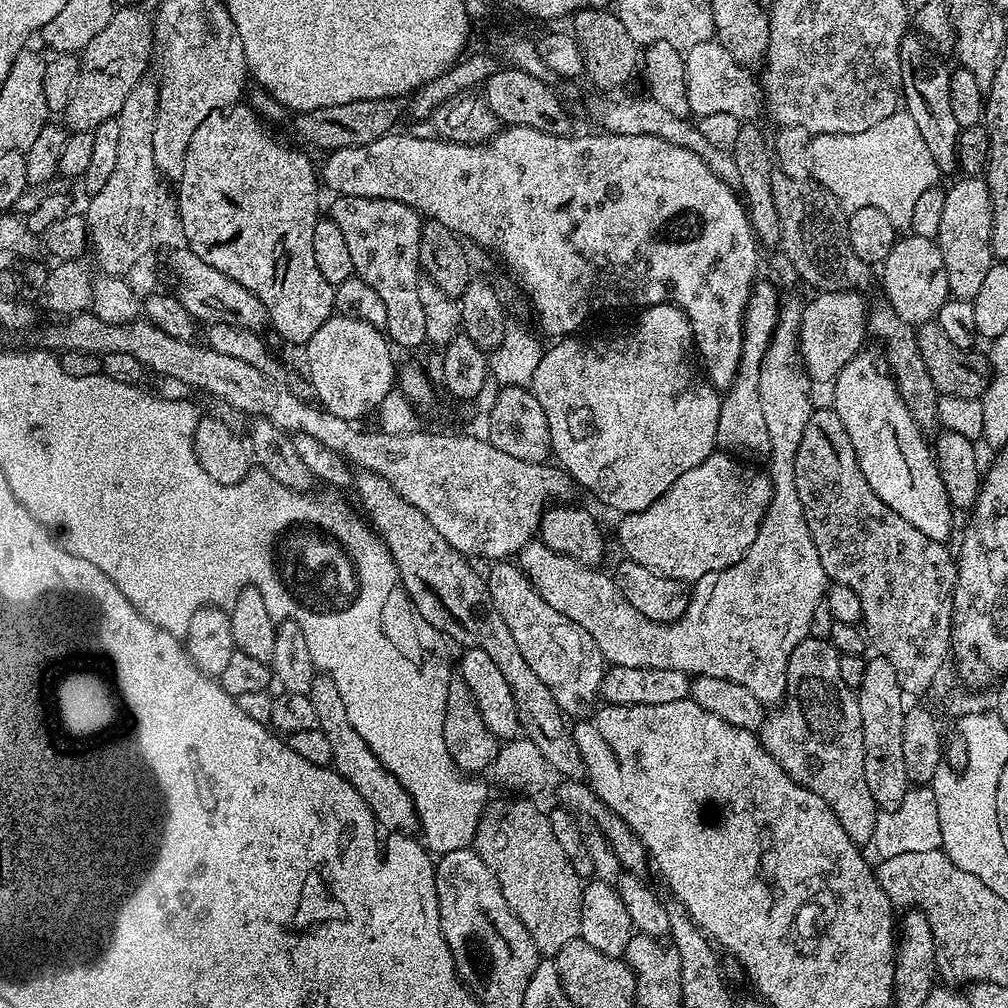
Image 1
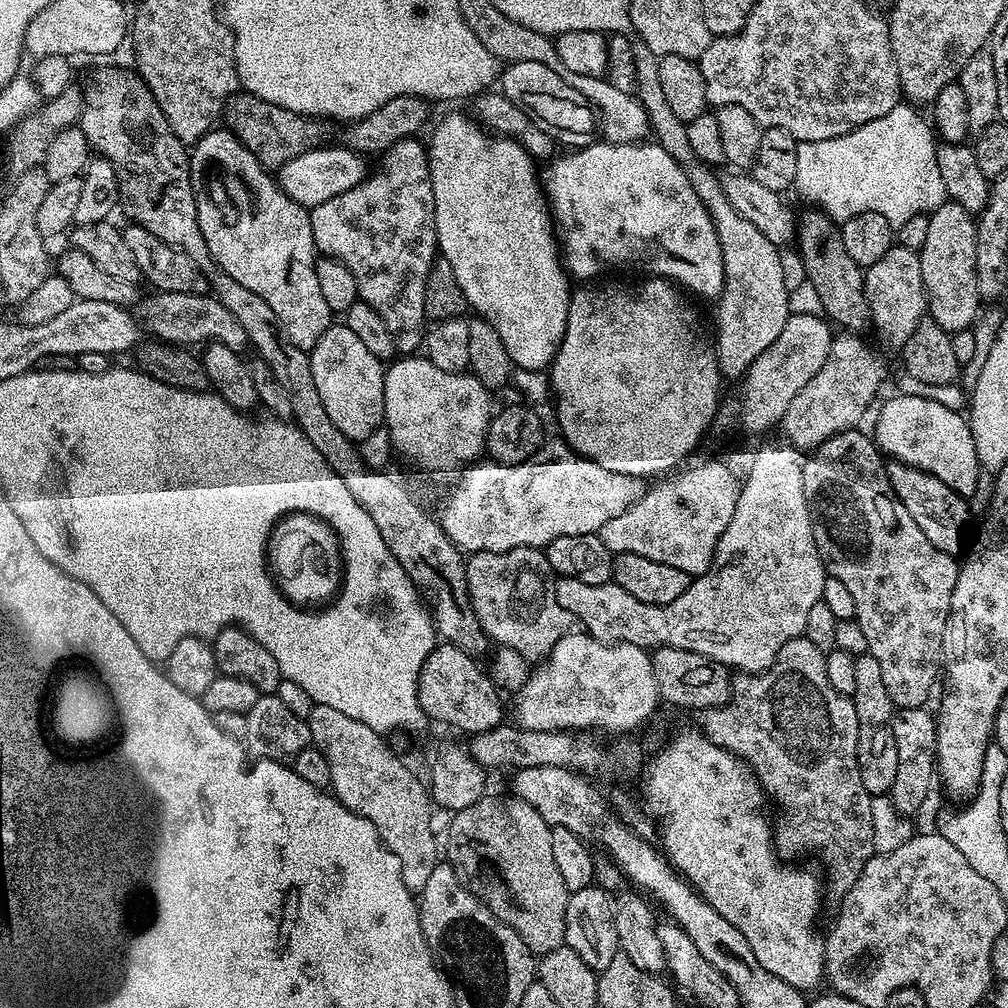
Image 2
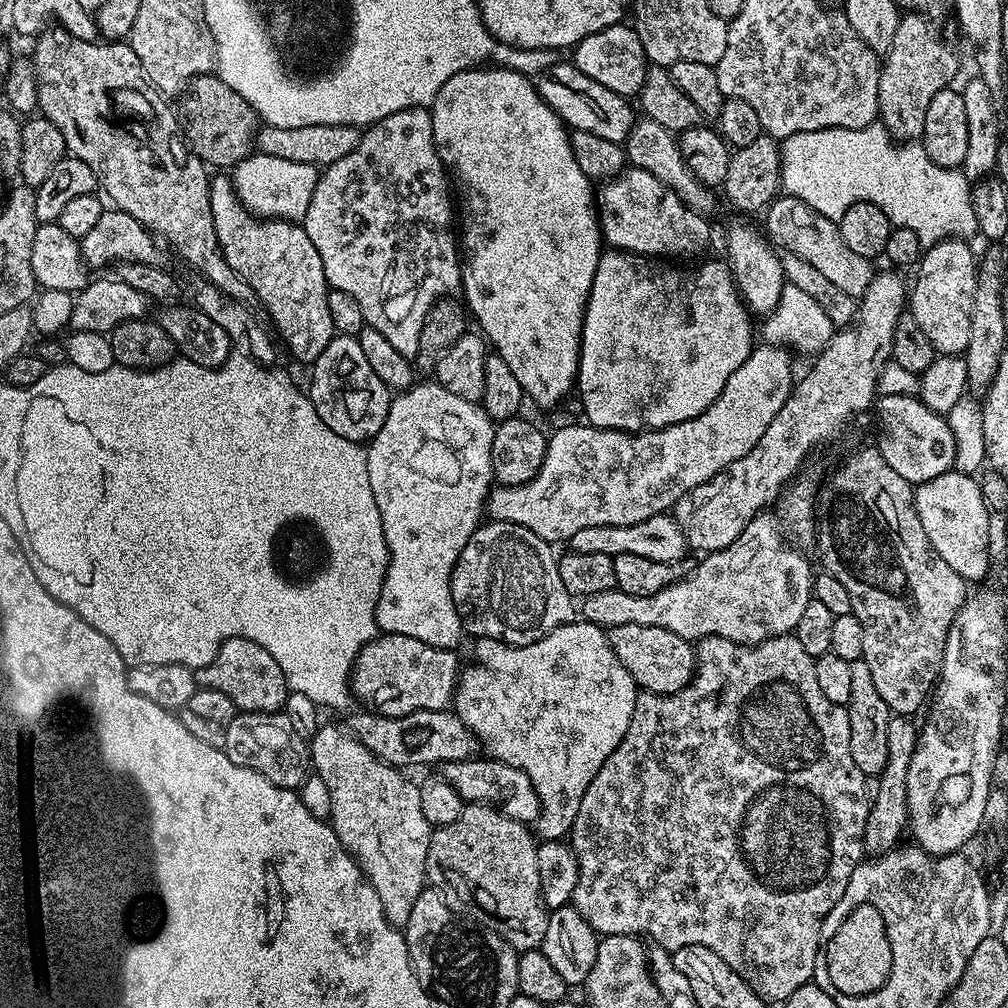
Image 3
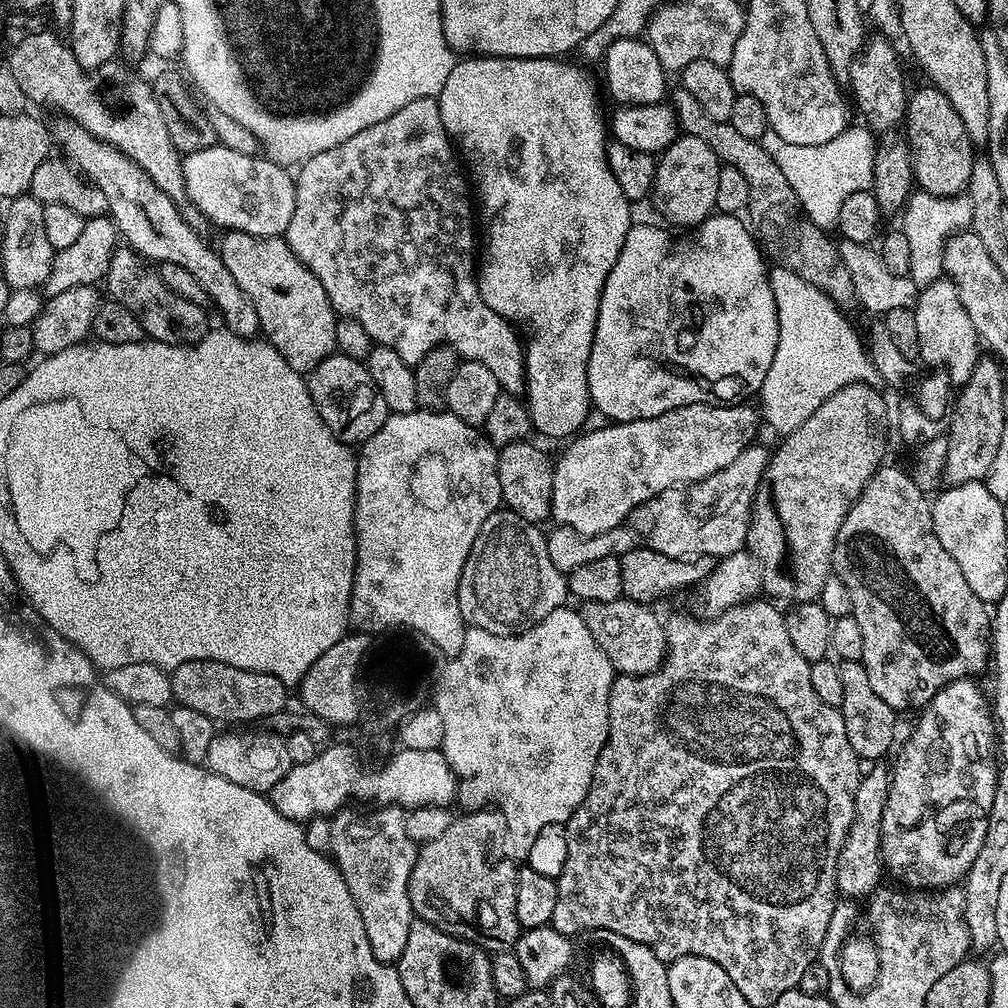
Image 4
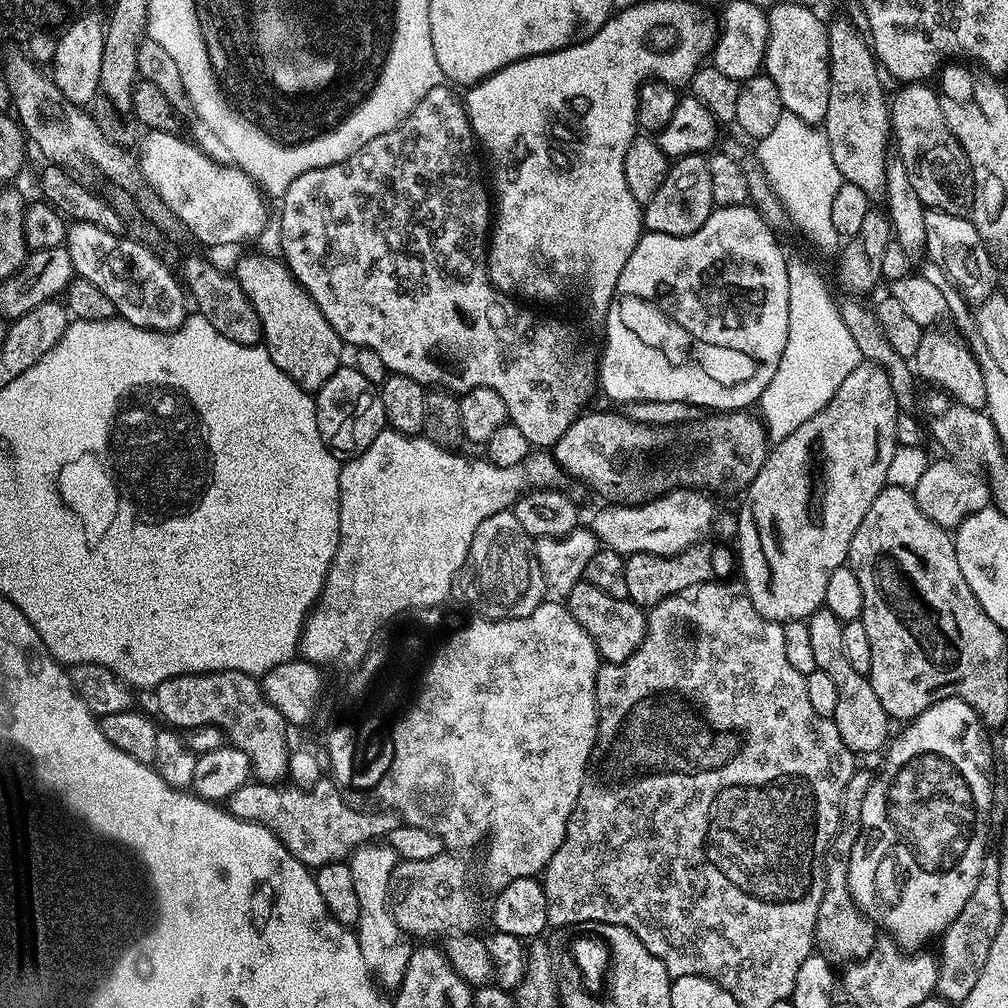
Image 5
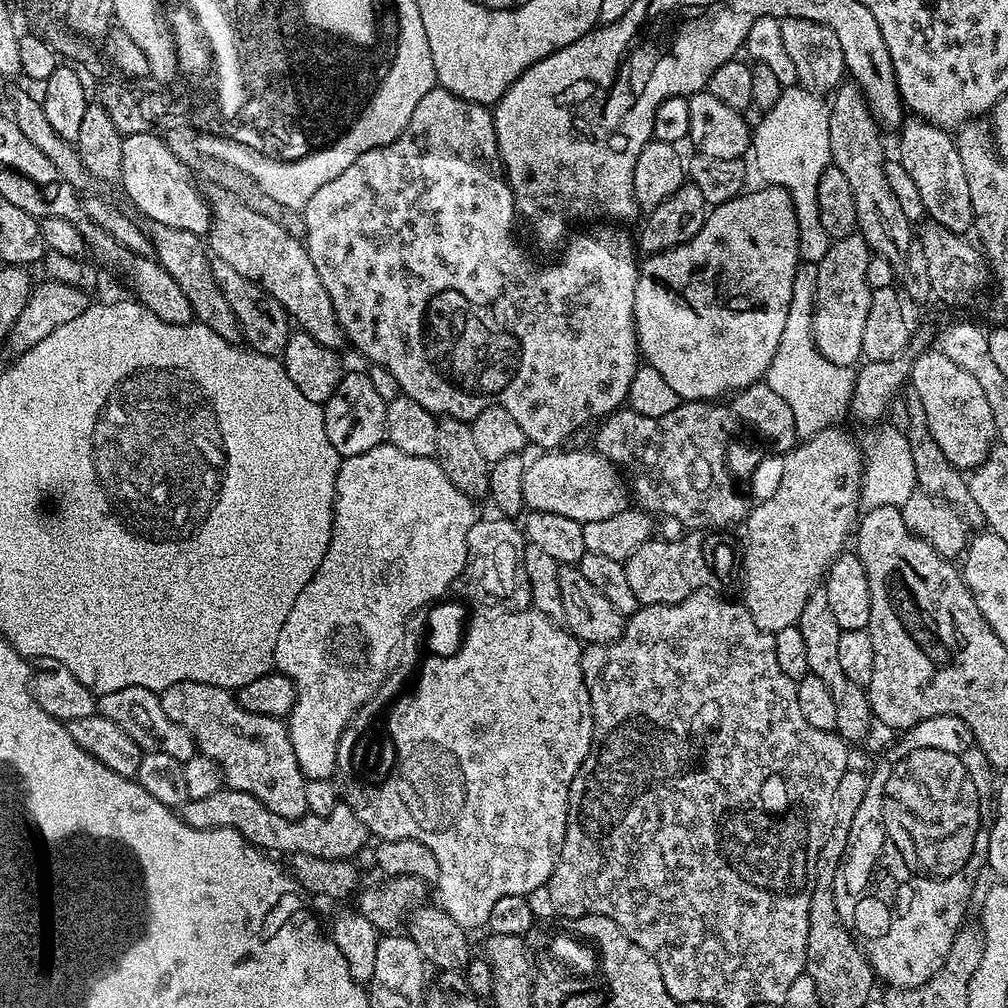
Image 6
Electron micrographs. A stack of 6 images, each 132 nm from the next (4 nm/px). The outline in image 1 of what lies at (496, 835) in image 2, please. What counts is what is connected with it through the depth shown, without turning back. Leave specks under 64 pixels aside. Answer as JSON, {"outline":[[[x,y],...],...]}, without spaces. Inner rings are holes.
{"outline":[[[528,798],[508,799],[512,800],[489,799],[478,822],[474,851],[494,874],[509,910],[526,926],[526,930],[534,938],[541,957],[555,958],[558,950],[566,946],[566,942],[580,936],[582,878],[574,874],[574,868],[570,866],[562,845],[558,843],[558,838],[554,838],[552,823],[548,821],[548,812],[536,804],[531,804],[533,801]]]}

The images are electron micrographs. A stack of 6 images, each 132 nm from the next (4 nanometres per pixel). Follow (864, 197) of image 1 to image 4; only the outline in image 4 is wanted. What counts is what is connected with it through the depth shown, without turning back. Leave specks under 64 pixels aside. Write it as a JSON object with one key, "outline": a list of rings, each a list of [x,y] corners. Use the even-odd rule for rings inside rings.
{"outline":[[[850,126],[838,138],[822,142],[822,146],[794,146],[771,130],[765,132],[763,146],[786,174],[786,179],[794,188],[797,198],[801,196],[844,196],[869,191],[874,181],[874,158],[876,157],[877,137],[867,127]],[[913,191],[902,209],[902,231],[910,238],[910,270],[908,275],[917,286],[923,286],[944,276],[944,248],[951,237],[972,227],[970,202],[967,195],[931,196]]]}

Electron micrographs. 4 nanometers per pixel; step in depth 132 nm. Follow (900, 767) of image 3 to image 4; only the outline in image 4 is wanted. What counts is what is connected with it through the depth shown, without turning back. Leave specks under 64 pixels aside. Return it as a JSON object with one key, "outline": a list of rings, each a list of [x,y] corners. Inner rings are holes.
{"outline":[[[876,762],[872,768],[860,777],[858,794],[854,794],[854,822],[850,822],[850,830],[846,834],[846,842],[842,846],[842,854],[838,854],[838,870],[836,871],[836,890],[841,897],[849,901],[867,898],[881,887],[880,872],[885,871],[884,862],[880,859],[880,843],[882,834],[882,810],[886,810],[886,798],[890,790],[890,768],[887,763]]]}

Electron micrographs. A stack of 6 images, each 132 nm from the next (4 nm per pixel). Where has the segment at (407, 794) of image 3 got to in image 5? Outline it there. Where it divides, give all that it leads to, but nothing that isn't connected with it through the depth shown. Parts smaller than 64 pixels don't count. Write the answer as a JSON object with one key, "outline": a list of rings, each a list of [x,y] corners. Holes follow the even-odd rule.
{"outline":[[[373,842],[356,849],[350,857],[350,863],[354,874],[354,890],[358,890],[360,914],[356,919],[354,931],[360,943],[362,958],[381,989],[399,989],[406,968],[410,966],[414,944],[408,933],[398,926],[388,898],[392,875],[398,863],[397,854],[387,842]]]}

